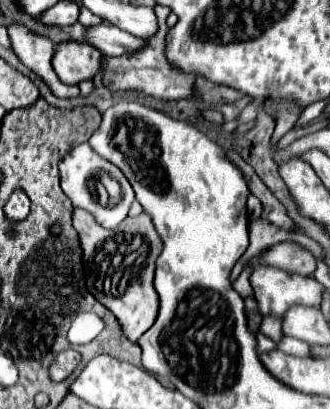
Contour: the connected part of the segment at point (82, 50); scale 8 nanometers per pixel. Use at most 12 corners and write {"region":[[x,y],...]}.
{"region":[[60,43],[52,67],[62,83],[96,77],[100,51]]}

